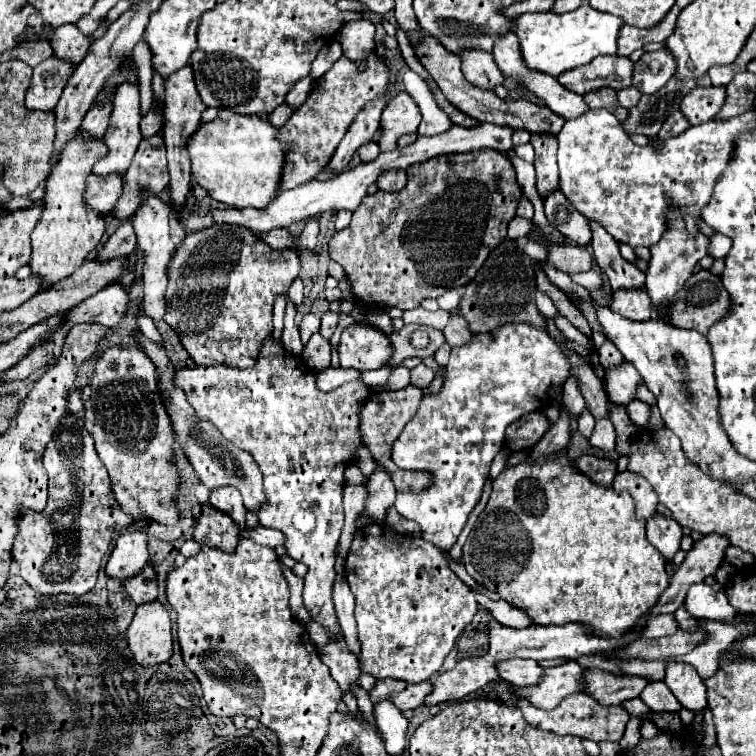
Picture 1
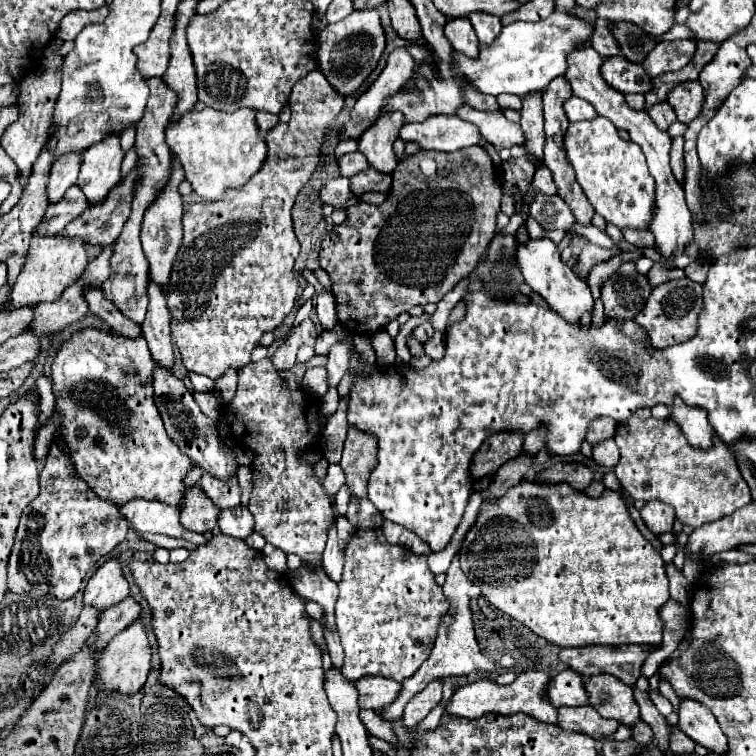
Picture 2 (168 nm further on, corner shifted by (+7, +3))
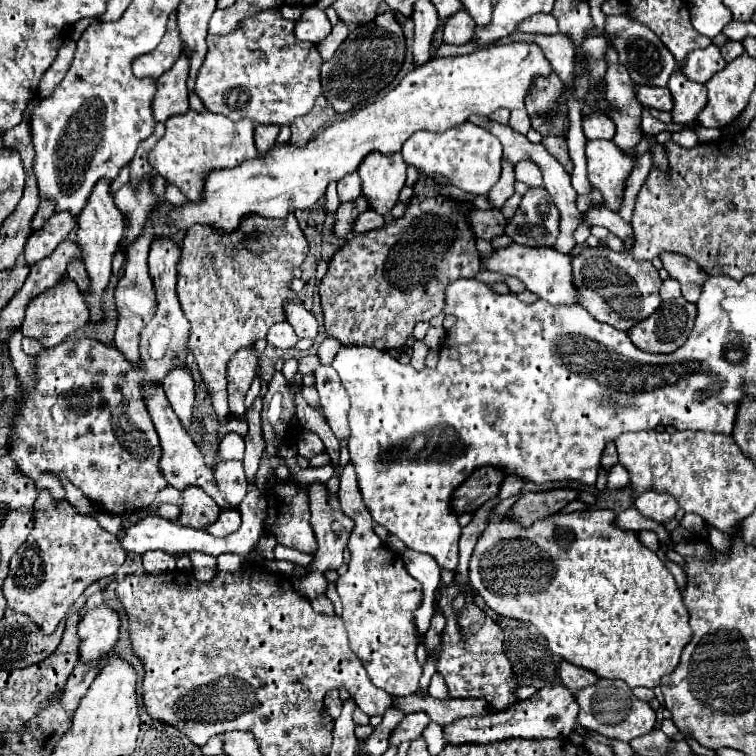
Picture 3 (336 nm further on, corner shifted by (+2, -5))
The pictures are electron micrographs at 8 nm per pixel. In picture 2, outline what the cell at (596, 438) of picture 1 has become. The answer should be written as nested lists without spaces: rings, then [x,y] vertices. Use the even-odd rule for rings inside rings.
[[[632,415],[628,421],[618,423],[614,439],[594,447],[594,463],[608,469],[616,465],[614,473],[620,479],[622,489],[632,499],[660,499],[672,505],[676,509],[676,519],[692,529],[710,521],[718,521],[752,501],[750,489],[738,471],[732,449],[716,435],[710,451],[696,449],[688,443],[672,419],[638,419]],[[616,445],[620,449],[620,461]]]

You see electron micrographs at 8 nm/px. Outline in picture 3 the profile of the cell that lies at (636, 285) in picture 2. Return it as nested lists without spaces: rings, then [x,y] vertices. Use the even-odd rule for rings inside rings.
[[[585,247],[573,255],[573,281],[581,289],[579,305],[583,305],[597,321],[609,323],[617,329],[631,329],[649,317],[661,303],[661,279],[651,261],[635,261],[629,251],[615,253],[611,249]]]

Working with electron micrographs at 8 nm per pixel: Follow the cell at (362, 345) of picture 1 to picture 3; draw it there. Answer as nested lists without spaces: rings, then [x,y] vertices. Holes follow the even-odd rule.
[[[325,365],[317,369],[315,373],[315,389],[319,391],[319,401],[323,415],[333,429],[333,433],[341,437],[349,437],[349,427],[347,427],[347,413],[349,413],[349,397],[345,393],[345,387],[341,383],[341,377],[331,365]]]

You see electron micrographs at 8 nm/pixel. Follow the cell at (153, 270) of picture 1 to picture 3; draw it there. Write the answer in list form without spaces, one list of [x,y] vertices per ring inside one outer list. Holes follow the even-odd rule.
[[[175,365],[167,373],[167,377],[161,381],[161,385],[163,385],[163,391],[165,391],[173,411],[181,419],[183,427],[189,427],[189,423],[193,419],[191,407],[193,407],[193,399],[195,399],[195,387],[193,387],[189,367]]]

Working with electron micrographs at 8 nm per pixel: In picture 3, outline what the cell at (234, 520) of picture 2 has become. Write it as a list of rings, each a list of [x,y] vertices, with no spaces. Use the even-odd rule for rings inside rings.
[[[223,509],[215,525],[209,525],[209,529],[205,531],[213,533],[215,537],[227,537],[235,533],[239,527],[241,527],[241,513],[237,509]]]

